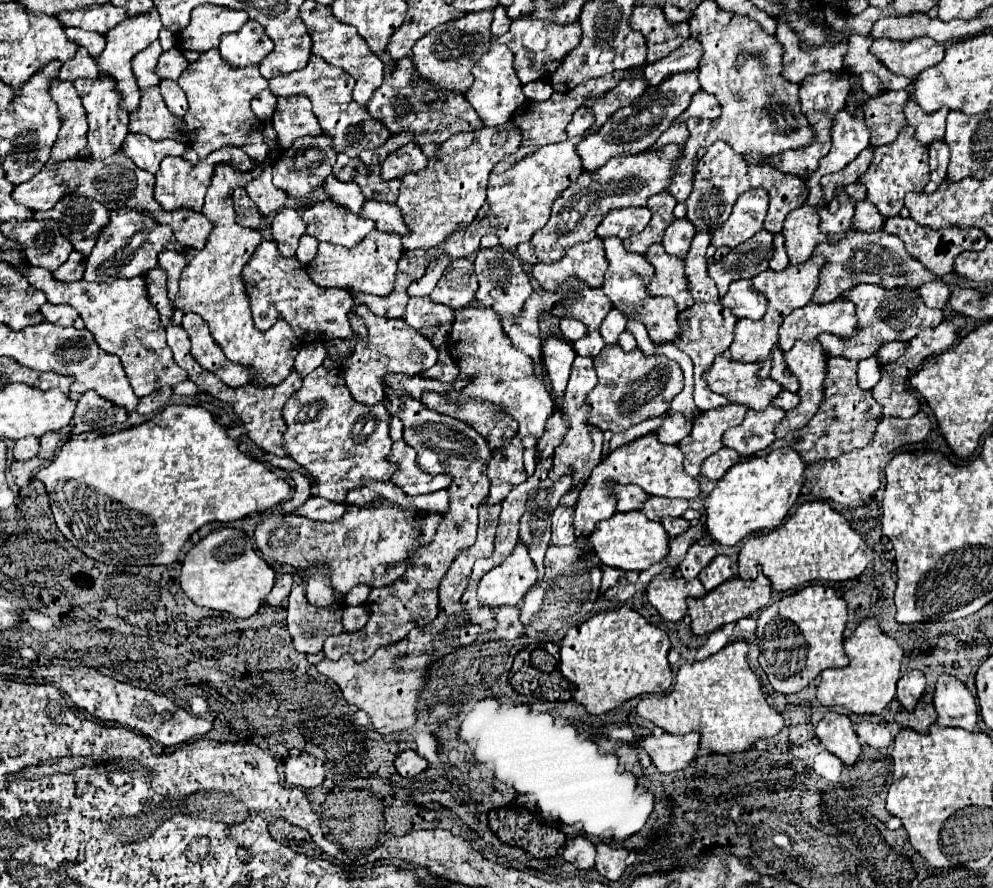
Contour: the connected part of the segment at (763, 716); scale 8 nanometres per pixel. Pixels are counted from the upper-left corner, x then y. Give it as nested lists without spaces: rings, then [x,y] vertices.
[[[731,642],[715,656],[683,664],[677,672],[673,692],[643,698],[637,704],[637,714],[669,734],[699,732],[699,746],[713,754],[737,754],[751,750],[757,740],[777,736],[785,724],[783,716],[767,704],[761,684],[745,658],[747,642]]]

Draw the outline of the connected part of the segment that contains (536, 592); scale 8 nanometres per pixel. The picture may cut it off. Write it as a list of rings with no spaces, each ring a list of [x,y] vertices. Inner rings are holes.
[[[575,542],[571,546],[549,546],[545,556],[545,578],[535,584],[535,588],[523,598],[521,622],[535,632],[555,634],[563,628],[579,624],[591,612],[601,584],[601,568],[595,566],[593,556],[579,556],[583,544]]]

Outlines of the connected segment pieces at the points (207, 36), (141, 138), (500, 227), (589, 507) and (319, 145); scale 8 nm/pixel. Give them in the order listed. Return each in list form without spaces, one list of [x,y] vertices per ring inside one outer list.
[[[203,4],[191,12],[189,26],[181,32],[181,46],[185,50],[207,52],[217,48],[223,34],[237,32],[249,16],[245,12],[237,12],[225,6]]]
[[[127,134],[123,152],[125,152],[125,156],[129,156],[135,162],[137,168],[143,168],[143,170],[155,174],[163,158],[179,156],[185,152],[185,148],[187,146],[177,140],[153,142],[145,134]]]
[[[583,136],[543,146],[531,156],[525,156],[521,162],[513,164],[507,172],[491,174],[487,188],[487,202],[491,204],[491,212],[481,222],[473,220],[469,226],[461,228],[443,244],[431,248],[431,252],[427,254],[429,260],[435,262],[441,254],[449,254],[451,258],[469,258],[473,252],[479,250],[479,240],[487,234],[495,234],[505,250],[527,242],[537,230],[547,224],[555,198],[559,198],[559,194],[569,186],[569,182],[581,174],[581,158],[575,152],[575,144],[581,138]]]
[[[645,434],[617,450],[613,450],[597,468],[593,468],[589,482],[579,494],[577,506],[575,506],[575,536],[577,538],[589,538],[595,524],[611,518],[617,512],[617,498],[609,494],[607,488],[613,488],[617,484],[637,484],[651,496],[663,496],[663,498],[683,498],[683,500],[695,500],[701,492],[699,482],[695,478],[689,478],[683,470],[683,452],[677,446],[665,446],[657,440],[655,434]]]
[[[305,136],[297,138],[289,150],[283,152],[283,156],[277,158],[273,164],[273,184],[277,188],[283,188],[291,198],[303,198],[317,186],[325,182],[325,178],[331,174],[331,168],[335,164],[337,152],[333,148],[331,136]]]

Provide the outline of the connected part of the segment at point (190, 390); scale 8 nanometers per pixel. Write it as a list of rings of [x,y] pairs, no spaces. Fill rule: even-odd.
[[[183,380],[181,384],[175,384],[173,386],[173,392],[179,394],[179,396],[191,396],[191,394],[197,394],[199,388],[191,380]]]

